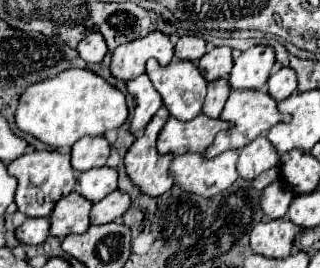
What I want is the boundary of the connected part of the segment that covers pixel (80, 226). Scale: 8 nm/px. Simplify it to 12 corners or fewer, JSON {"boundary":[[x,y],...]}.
{"boundary":[[77,191],[57,201],[49,235],[85,233],[93,203]]}

